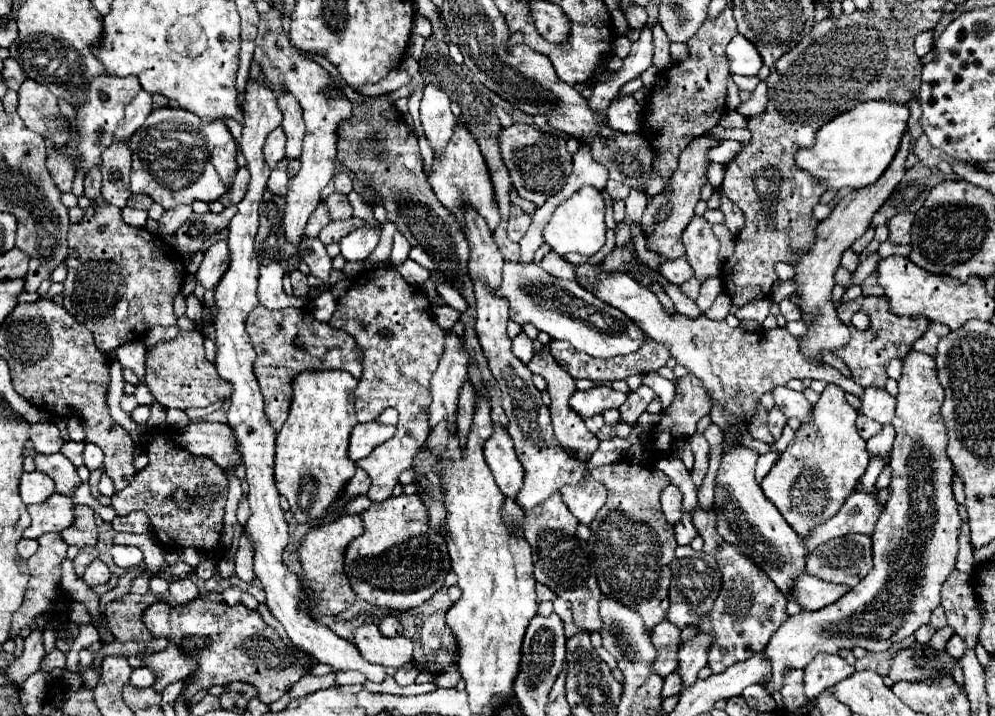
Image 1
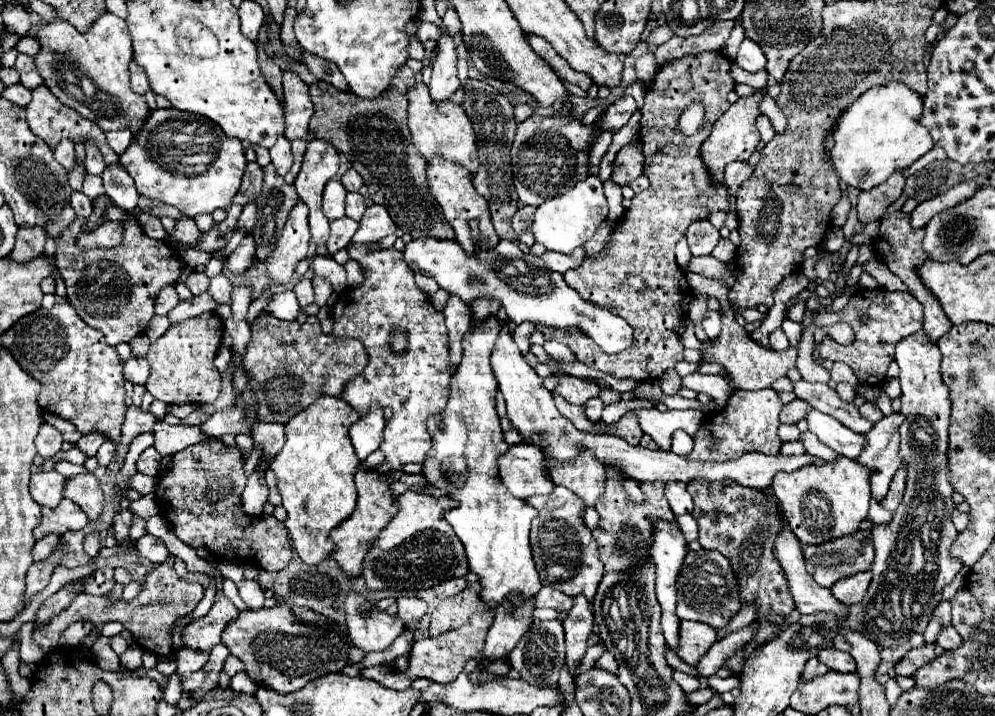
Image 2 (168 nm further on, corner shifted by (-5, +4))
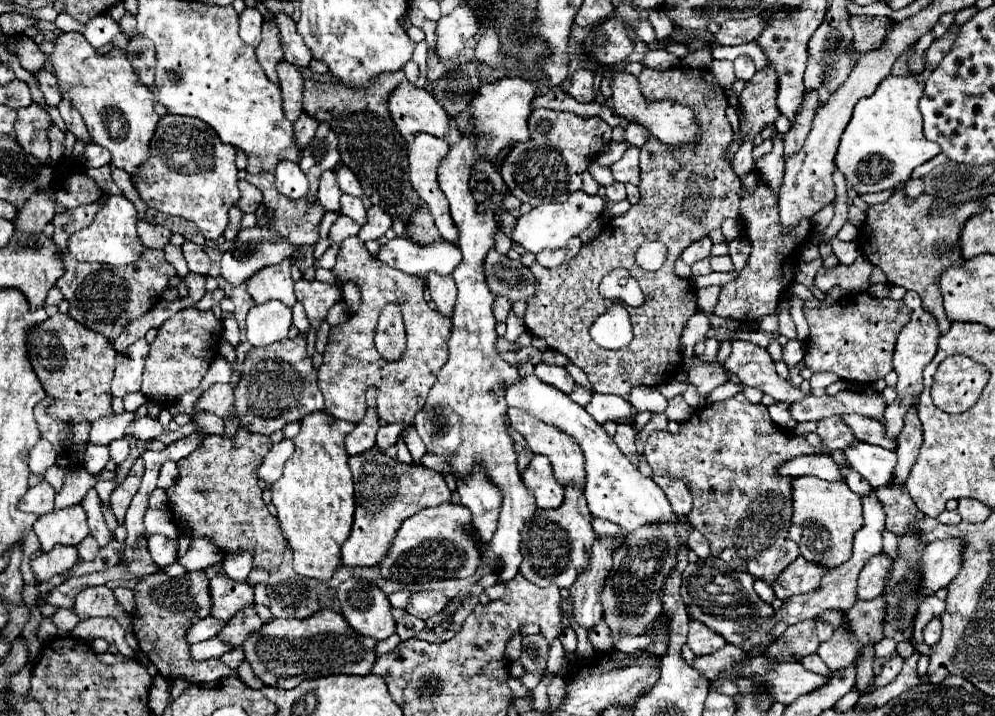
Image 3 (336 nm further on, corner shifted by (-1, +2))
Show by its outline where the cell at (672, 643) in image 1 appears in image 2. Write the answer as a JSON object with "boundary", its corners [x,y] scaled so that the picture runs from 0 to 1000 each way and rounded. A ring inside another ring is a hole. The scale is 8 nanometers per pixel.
{"boundary":[[[683,867],[683,898],[679,904],[679,915],[697,932],[702,926],[702,918],[706,918],[706,912],[710,912],[718,895],[720,881],[712,873],[699,867]]]}

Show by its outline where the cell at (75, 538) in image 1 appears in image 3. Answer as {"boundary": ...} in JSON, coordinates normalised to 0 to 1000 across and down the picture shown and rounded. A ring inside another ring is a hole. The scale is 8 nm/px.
{"boundary":[[[88,747],[80,761],[78,761],[78,778],[82,781],[82,784],[92,784],[94,778],[96,778],[96,772],[98,772],[98,758],[96,758],[96,753],[92,750],[92,747]]]}

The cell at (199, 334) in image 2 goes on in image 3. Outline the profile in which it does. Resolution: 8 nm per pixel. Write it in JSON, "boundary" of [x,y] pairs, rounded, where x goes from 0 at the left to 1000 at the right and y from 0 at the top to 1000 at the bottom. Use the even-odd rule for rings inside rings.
{"boundary":[[[187,429],[169,448],[165,448],[159,457],[155,479],[151,479],[151,493],[143,521],[143,549],[151,560],[169,568],[173,560],[177,560],[179,552],[199,541],[199,535],[211,515],[211,507],[219,496],[221,471],[223,471],[223,448],[217,446],[211,432],[201,434],[197,429]]]}

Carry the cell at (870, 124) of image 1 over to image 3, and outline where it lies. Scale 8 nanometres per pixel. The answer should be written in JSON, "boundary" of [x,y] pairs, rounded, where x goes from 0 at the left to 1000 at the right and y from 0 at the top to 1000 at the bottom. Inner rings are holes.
{"boundary":[[[927,102],[923,108],[917,108],[917,105],[898,108],[898,105],[894,105],[882,119],[878,133],[862,141],[862,147],[858,149],[856,166],[854,166],[852,177],[848,180],[846,194],[844,194],[844,205],[842,205],[842,216],[840,216],[840,233],[848,242],[848,247],[858,258],[858,264],[862,270],[882,270],[882,267],[903,261],[915,250],[917,239],[923,230],[929,230],[931,225],[935,225],[937,219],[941,219],[945,214],[943,200],[933,197],[927,186],[927,158],[923,152],[923,141],[929,130],[929,108],[931,108],[931,102]]]}

